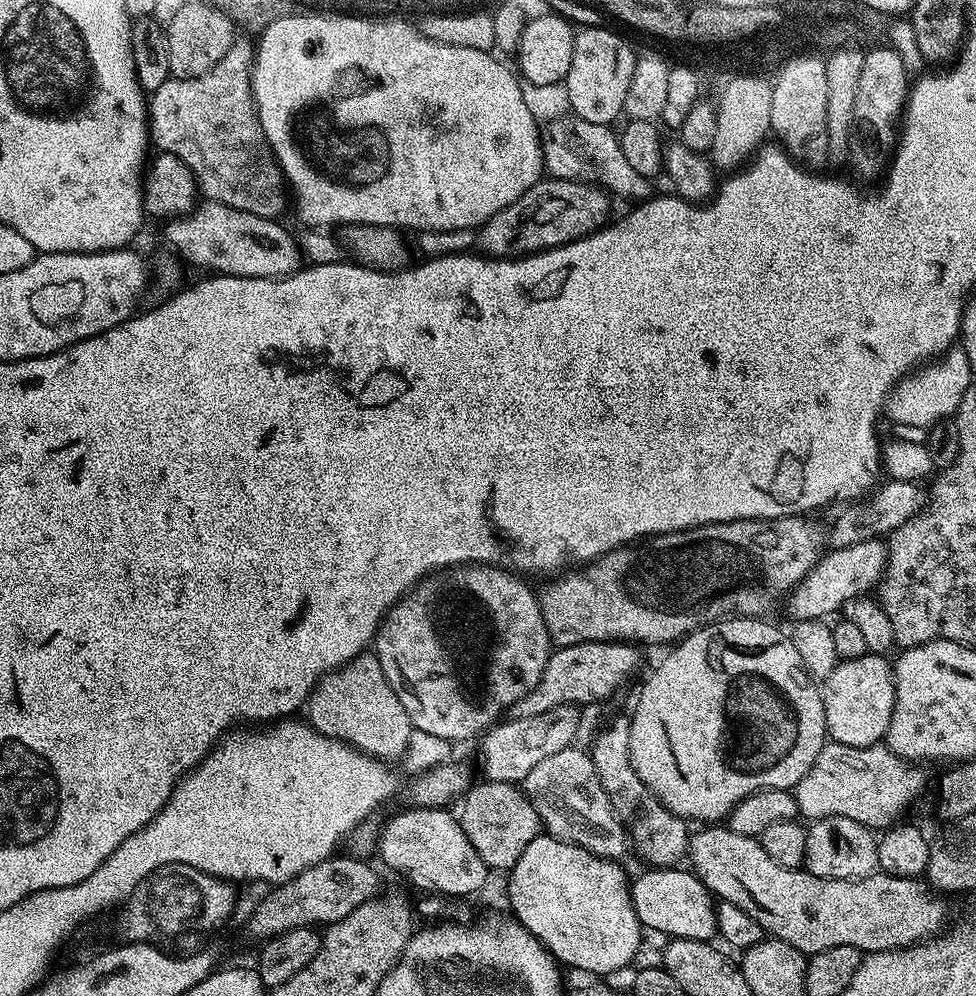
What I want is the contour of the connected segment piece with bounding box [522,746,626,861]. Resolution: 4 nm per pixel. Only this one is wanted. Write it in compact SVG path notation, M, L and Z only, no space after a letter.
M573 746L566 750L558 750L558 754L550 754L550 758L542 758L542 762L538 762L538 766L534 766L530 774L526 774L522 782L522 791L540 816L543 831L547 835L556 840L564 840L568 844L582 846L594 854L605 856L607 860L621 859L624 844L626 848L626 833L616 818L616 812L612 809L606 790L602 790L602 782L598 782L598 774L591 755Z

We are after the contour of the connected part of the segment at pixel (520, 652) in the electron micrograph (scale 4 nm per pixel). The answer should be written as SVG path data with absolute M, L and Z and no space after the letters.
M463 562L442 567L416 580L384 613L384 618L381 620L374 637L374 655L378 658L378 662L386 674L386 682L390 682L394 694L398 694L398 702L402 702L402 706L407 710L415 731L425 732L434 738L449 742L468 740L471 736L476 735L479 737L497 719L498 712L503 713L538 682L550 655L546 620L542 615L541 605L540 608L536 605L531 590L520 581L523 579L511 571L508 571L509 573L503 571L508 570L487 562Z

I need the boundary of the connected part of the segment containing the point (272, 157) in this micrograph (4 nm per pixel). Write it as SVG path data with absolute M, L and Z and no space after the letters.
M233 39L230 50L226 50L226 58L222 58L222 62L218 62L218 66L214 66L214 70L210 70L206 74L202 74L198 78L186 78L185 80L174 80L169 78L166 82L162 82L162 86L158 86L158 90L151 93L150 96L150 136L154 141L155 147L160 152L173 152L178 158L182 158L182 162L186 162L186 166L190 166L193 175L198 177L199 187L208 195L211 201L221 204L228 204L232 208L238 210L246 210L250 214L258 214L259 216L267 216L269 218L279 217L280 211L284 208L284 192L286 196L286 181L284 174L280 169L280 165L276 161L276 155L272 152L271 145L264 137L263 126L260 124L260 117L257 115L256 99L253 96L253 65L256 59L257 49L248 40Z

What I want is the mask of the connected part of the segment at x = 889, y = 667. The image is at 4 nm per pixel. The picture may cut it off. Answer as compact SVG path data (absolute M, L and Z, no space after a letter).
M875 654L840 660L822 681L820 697L824 703L827 735L835 743L851 748L869 748L871 744L879 744L888 732L894 710L896 682L893 665Z

